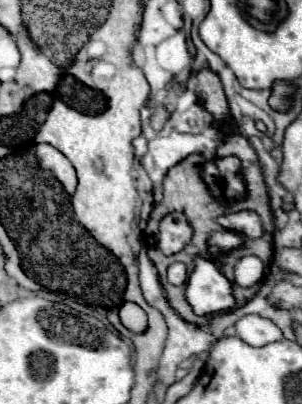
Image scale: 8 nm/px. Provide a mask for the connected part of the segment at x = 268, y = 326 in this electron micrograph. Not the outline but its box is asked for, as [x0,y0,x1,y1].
[235,315,283,347]

